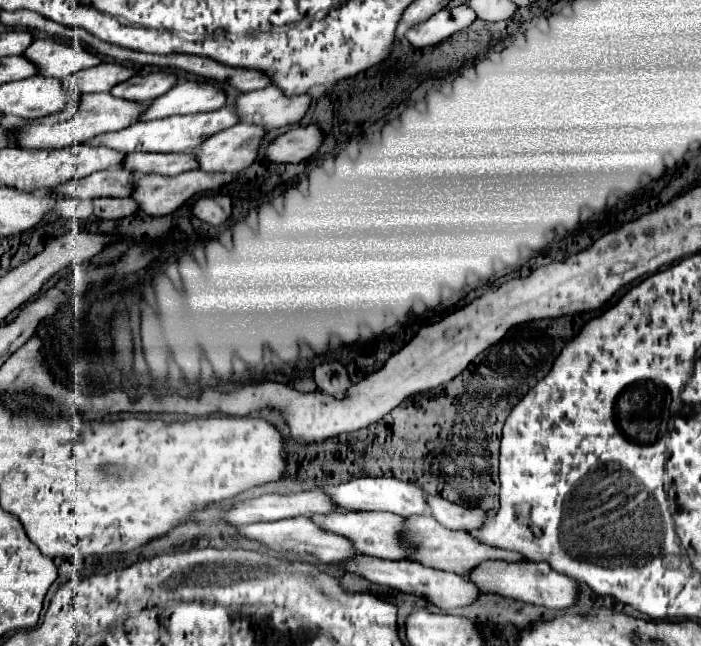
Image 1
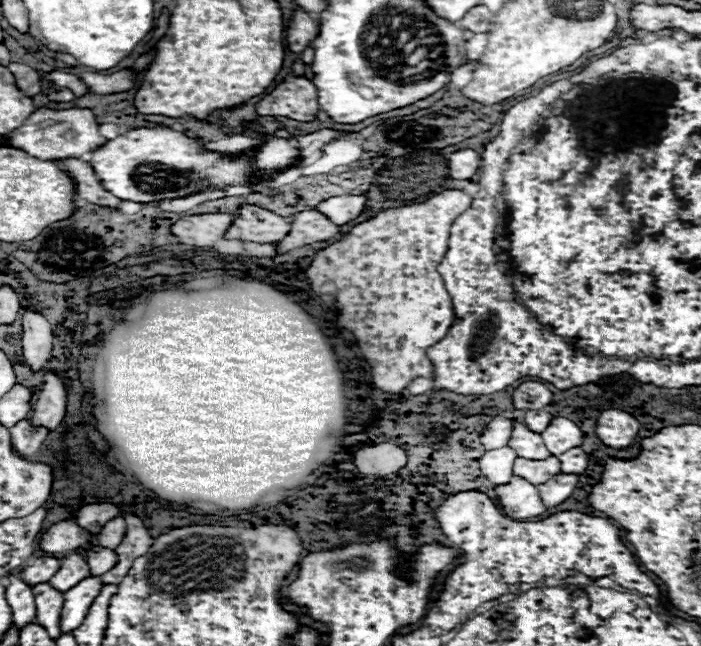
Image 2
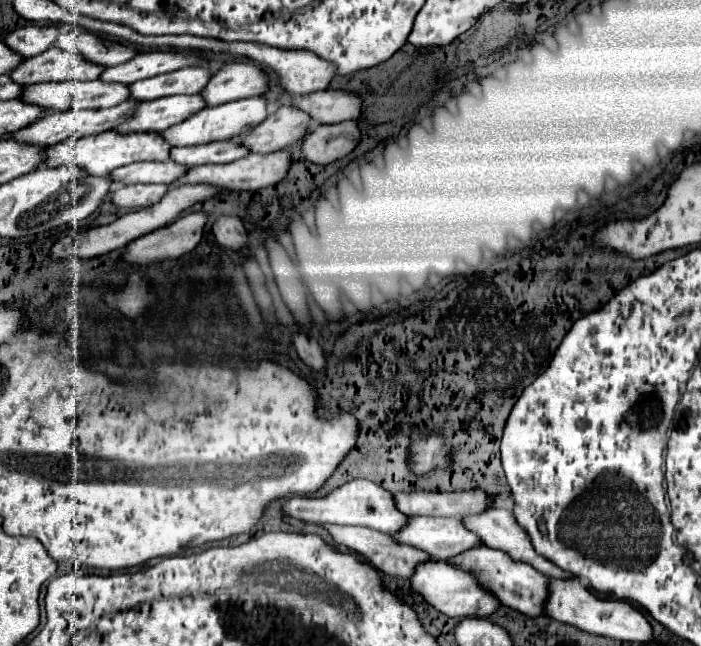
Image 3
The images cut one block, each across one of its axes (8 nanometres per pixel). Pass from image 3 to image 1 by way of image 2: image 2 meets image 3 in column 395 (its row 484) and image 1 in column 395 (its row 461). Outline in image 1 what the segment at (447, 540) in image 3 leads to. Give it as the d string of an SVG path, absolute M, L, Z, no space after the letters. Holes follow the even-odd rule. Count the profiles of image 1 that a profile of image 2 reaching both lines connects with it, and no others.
M332 512L332 514L322 514L322 516L312 516L312 522L318 528L348 538L356 552L378 556L378 558L390 558L390 560L402 558L402 548L394 544L394 528L398 528L402 520L404 518L394 516L390 512Z

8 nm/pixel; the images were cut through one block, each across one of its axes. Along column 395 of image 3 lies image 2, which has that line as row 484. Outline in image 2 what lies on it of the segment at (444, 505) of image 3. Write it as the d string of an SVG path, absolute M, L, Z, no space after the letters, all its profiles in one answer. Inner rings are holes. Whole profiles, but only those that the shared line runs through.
M502 446L500 450L486 450L480 456L482 474L494 484L506 484L512 476L512 464L516 460L516 452L510 446Z

